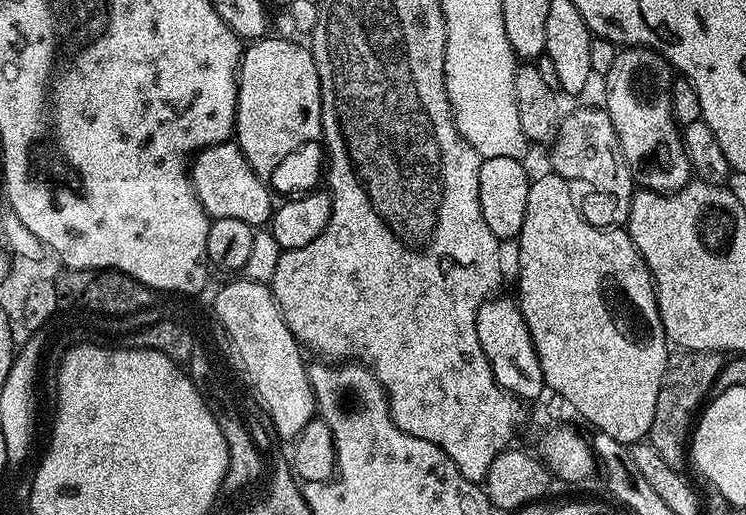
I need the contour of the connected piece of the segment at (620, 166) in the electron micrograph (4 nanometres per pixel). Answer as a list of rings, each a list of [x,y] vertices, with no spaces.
[[[603,107],[600,108],[580,108],[577,112],[572,112],[563,117],[560,121],[560,127],[556,129],[556,135],[551,141],[552,148],[552,168],[551,171],[555,175],[560,176],[563,180],[569,182],[577,182],[581,180],[584,184],[589,184],[594,191],[600,196],[605,196],[612,203],[612,220],[611,223],[616,226],[625,223],[628,211],[630,210],[630,202],[634,191],[634,181],[630,170],[624,161],[624,155],[620,149],[618,142],[618,134],[614,130],[614,126],[610,122],[607,111]]]

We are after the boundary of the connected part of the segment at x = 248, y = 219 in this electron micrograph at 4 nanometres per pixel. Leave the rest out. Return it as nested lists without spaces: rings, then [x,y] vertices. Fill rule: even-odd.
[[[215,144],[196,153],[190,161],[190,175],[194,194],[212,220],[239,218],[241,222],[253,226],[264,226],[271,221],[274,203],[272,204],[272,196],[264,185],[267,184],[265,177],[252,169],[239,144]]]

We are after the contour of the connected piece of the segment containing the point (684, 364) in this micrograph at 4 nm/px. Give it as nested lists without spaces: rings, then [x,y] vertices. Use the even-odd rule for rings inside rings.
[[[669,351],[664,381],[658,390],[658,402],[654,406],[654,422],[650,426],[646,440],[654,446],[654,450],[658,450],[658,454],[662,454],[662,459],[671,468],[683,469],[685,467],[684,460],[686,464],[686,453],[690,448],[690,429],[706,397],[715,389],[716,379],[725,362],[725,357],[719,352]]]

